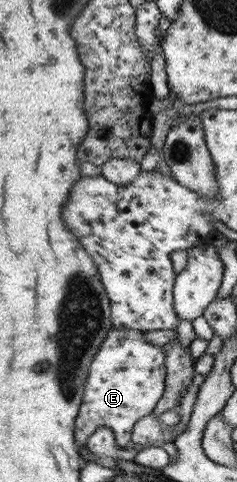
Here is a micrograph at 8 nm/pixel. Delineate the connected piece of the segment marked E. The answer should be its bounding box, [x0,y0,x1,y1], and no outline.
[74,327,165,447]

